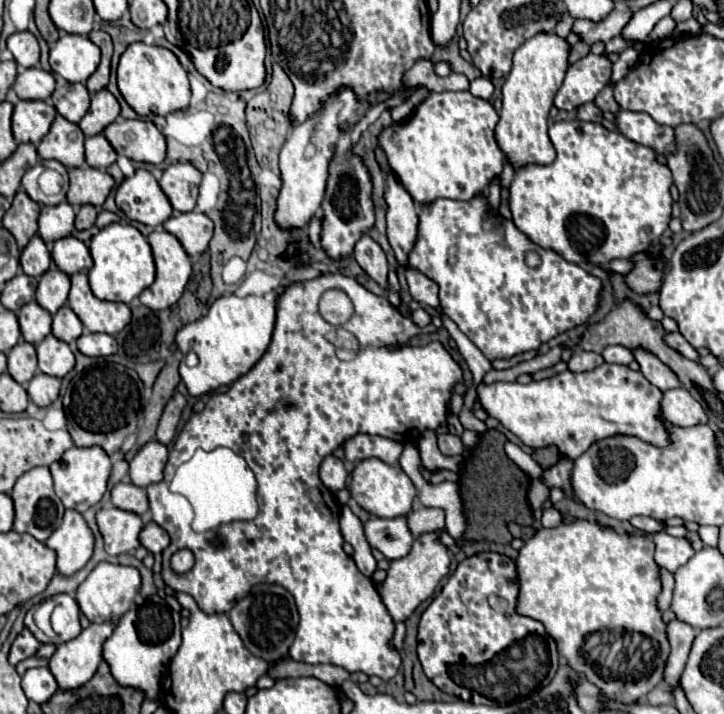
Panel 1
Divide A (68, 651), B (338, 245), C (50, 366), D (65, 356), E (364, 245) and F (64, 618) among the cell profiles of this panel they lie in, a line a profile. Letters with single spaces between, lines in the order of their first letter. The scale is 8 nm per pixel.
A
B
C D
E
F

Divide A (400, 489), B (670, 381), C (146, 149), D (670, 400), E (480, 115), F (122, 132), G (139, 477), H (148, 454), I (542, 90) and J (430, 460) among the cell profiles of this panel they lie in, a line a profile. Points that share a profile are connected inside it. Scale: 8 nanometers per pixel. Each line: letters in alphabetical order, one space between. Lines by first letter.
A
B
C F
D
E
G H
I
J

